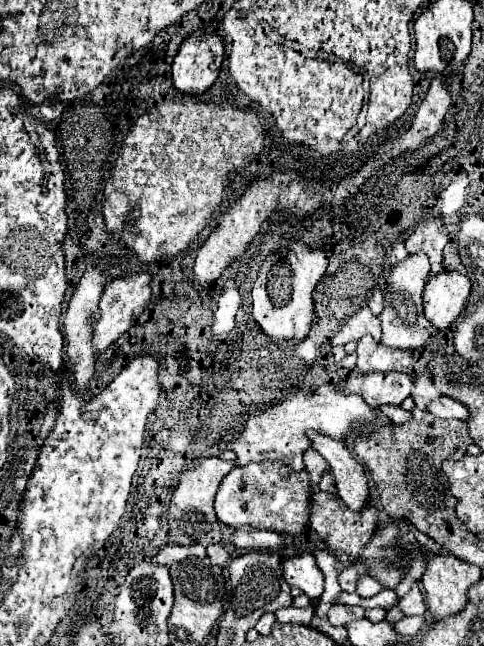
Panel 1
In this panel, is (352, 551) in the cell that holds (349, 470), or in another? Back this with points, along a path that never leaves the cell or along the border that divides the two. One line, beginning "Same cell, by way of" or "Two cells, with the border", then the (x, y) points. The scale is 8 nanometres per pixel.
Two cells, with the border (339, 498), (342, 501), (344, 501), (344, 503), (346, 503), (346, 505), (351, 510), (357, 512), (360, 512), (362, 509), (365, 509), (371, 502)

